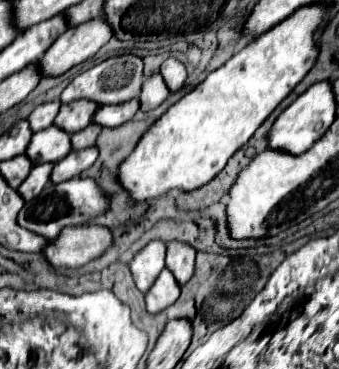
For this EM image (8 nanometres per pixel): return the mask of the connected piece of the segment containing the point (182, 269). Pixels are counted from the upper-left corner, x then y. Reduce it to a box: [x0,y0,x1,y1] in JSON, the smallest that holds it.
[166,243,196,287]

